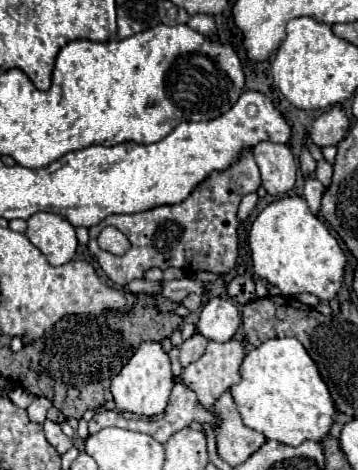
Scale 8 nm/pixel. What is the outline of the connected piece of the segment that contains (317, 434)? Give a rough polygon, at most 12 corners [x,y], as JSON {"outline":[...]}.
{"outline":[[298,339],[264,341],[230,393],[246,427],[320,443],[338,409]]}

